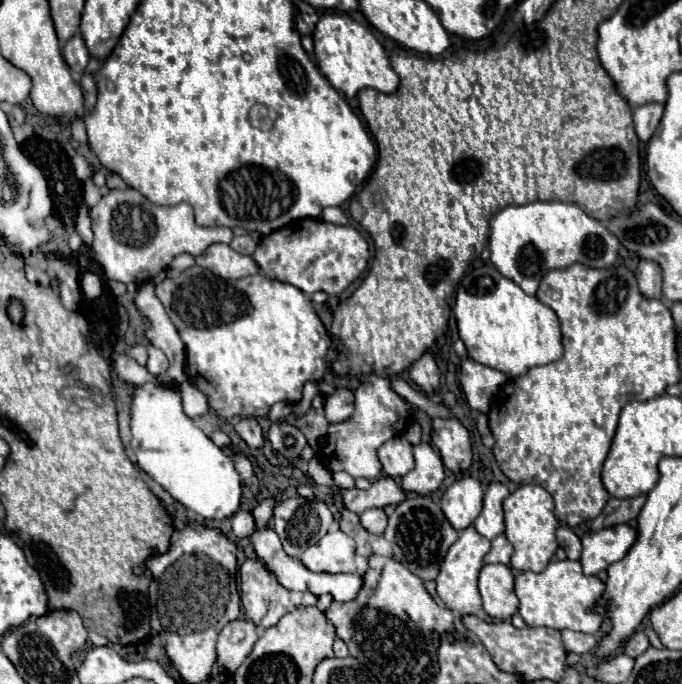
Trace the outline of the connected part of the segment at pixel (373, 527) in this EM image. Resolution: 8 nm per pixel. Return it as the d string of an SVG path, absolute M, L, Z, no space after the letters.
M367 508L367 510L359 516L359 520L361 520L361 526L363 526L367 532L377 534L377 536L381 536L381 534L385 532L385 528L387 528L387 514L385 514L381 508Z

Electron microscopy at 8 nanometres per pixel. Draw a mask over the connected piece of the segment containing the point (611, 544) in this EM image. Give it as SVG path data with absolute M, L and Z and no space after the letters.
M617 524L613 528L603 528L601 532L593 532L581 538L583 554L581 566L583 574L593 576L601 570L607 570L609 564L621 560L637 538L637 530L629 524Z

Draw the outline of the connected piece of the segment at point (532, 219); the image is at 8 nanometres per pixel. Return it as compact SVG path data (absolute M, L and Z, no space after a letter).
M531 202L507 206L490 220L490 262L509 280L517 282L527 294L535 294L547 270L567 268L575 262L591 268L611 268L619 250L619 240L607 226L587 216L569 202Z

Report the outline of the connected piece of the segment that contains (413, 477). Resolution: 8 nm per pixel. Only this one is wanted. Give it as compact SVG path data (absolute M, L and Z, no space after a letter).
M421 442L413 446L415 468L401 478L401 486L407 492L431 494L435 492L445 478L445 466L437 450L429 442Z

